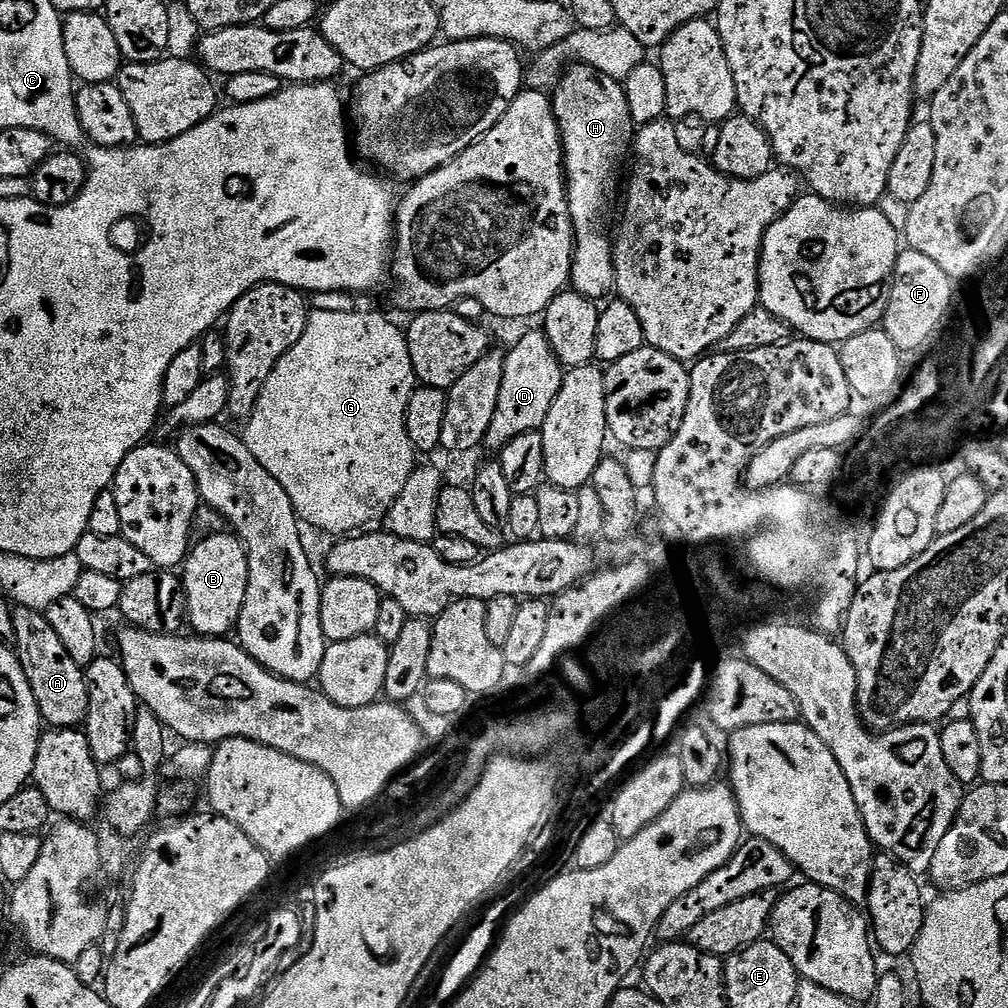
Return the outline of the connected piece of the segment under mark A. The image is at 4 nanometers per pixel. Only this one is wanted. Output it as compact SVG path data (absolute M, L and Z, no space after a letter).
M17 607L14 618L14 651L20 657L22 670L27 672L28 681L34 690L38 702L40 719L52 728L75 728L83 725L88 713L88 682L86 672L81 665L66 654L66 646L54 634L44 612L35 612L33 608Z

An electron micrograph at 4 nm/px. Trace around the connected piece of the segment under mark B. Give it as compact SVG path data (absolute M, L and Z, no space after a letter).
M227 531L220 532L217 536L208 536L201 544L193 543L190 551L182 565L182 579L184 582L184 597L188 599L187 623L192 624L191 631L197 636L207 636L209 638L224 638L229 635L228 631L235 629L240 623L240 615L242 614L242 606L246 602L246 586L248 585L248 551L244 549L244 544L240 537L235 534L229 534Z

